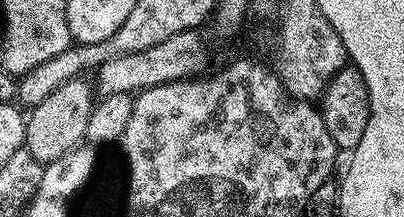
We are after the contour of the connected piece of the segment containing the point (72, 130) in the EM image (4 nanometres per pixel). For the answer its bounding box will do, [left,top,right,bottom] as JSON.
[25,79,93,163]

